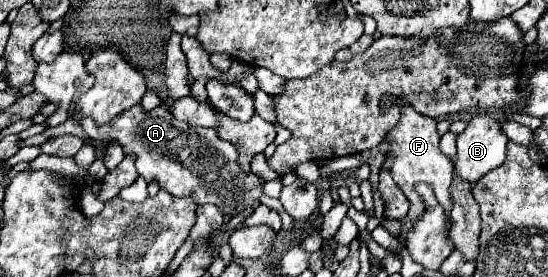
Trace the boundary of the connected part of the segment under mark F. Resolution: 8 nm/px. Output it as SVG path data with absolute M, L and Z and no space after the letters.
M403 100L403 106L401 106L401 118L399 122L387 132L387 142L389 142L389 154L393 156L393 166L391 166L391 174L393 174L393 180L395 184L405 192L407 200L411 202L411 208L409 208L409 220L417 220L421 210L423 210L423 200L417 192L417 184L419 182L427 182L439 204L445 208L445 212L449 214L451 212L451 198L449 198L449 186L451 186L451 180L453 180L453 162L451 158L447 158L441 150L439 150L439 134L437 134L437 128L435 128L435 120L429 118L429 116L423 116L419 112L415 112L407 100Z

